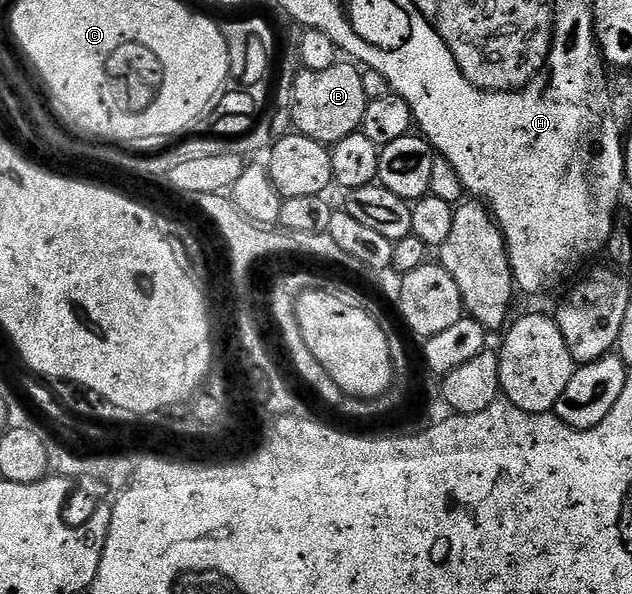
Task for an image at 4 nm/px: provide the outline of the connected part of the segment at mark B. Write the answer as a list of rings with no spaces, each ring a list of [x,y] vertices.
[[[339,60],[331,68],[323,68],[323,72],[302,69],[300,73],[293,78],[293,103],[289,106],[292,129],[296,133],[317,142],[334,144],[360,131],[369,97],[363,92],[361,70],[352,61]]]

